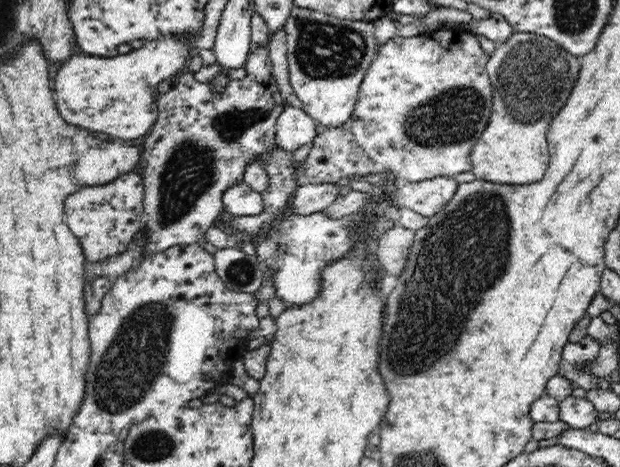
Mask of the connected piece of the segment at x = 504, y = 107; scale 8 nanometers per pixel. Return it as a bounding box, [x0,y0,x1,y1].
[471,31,581,184]

